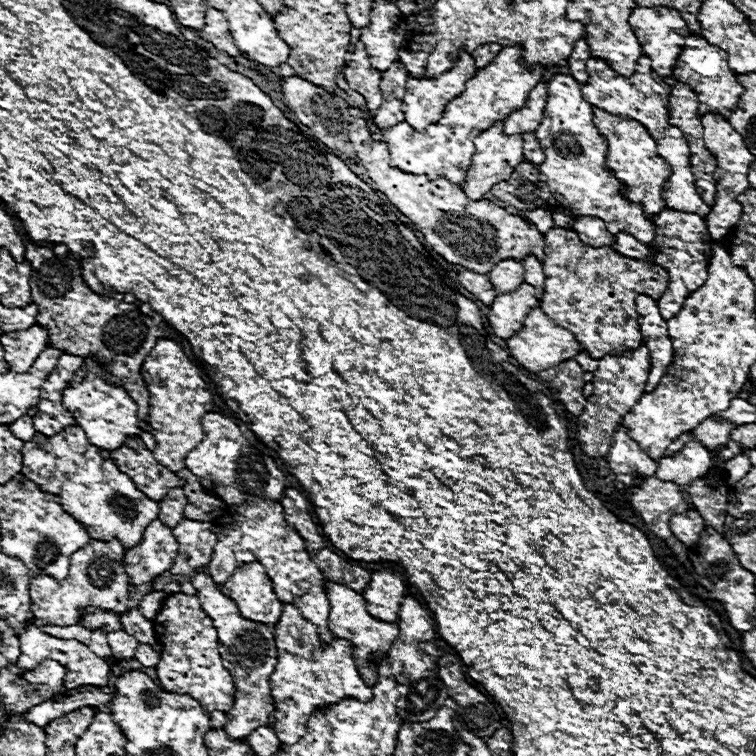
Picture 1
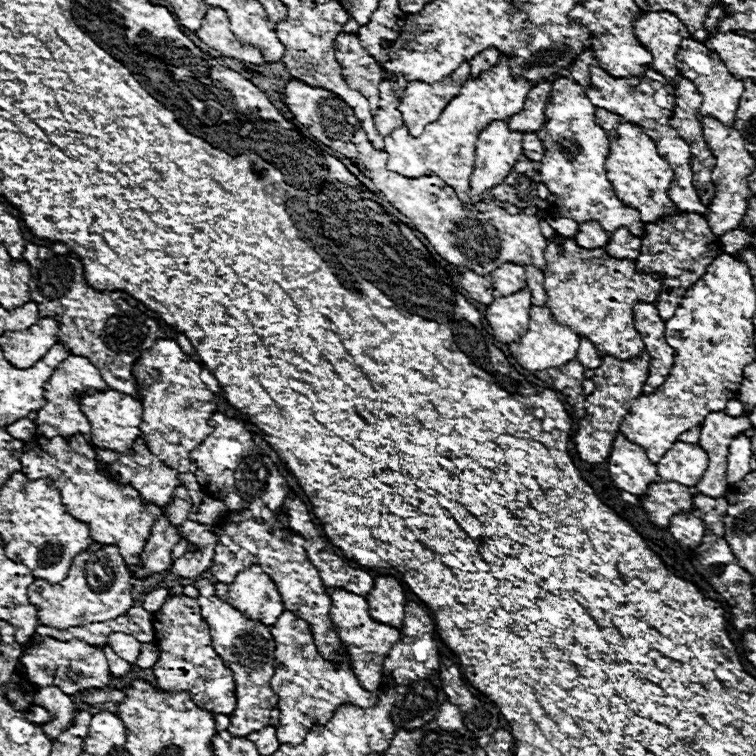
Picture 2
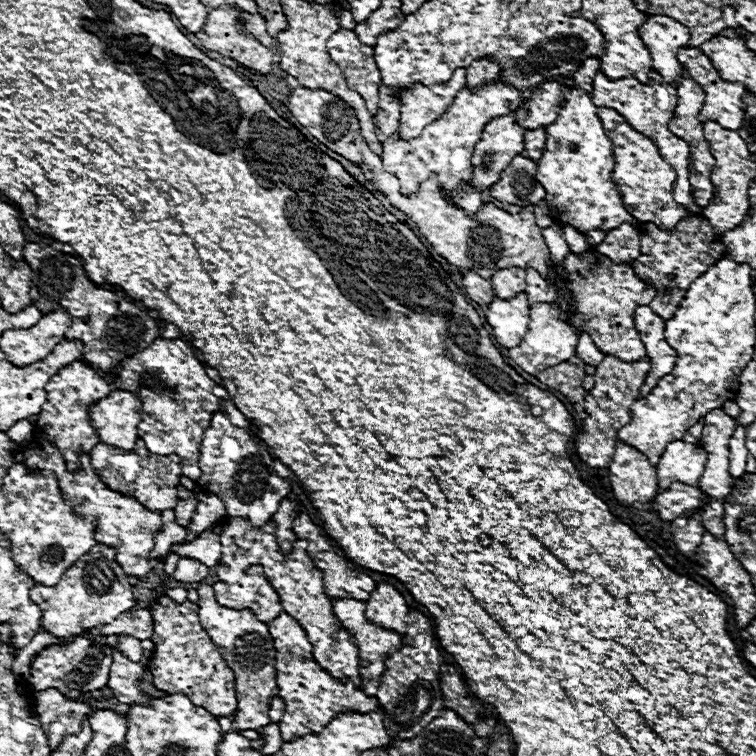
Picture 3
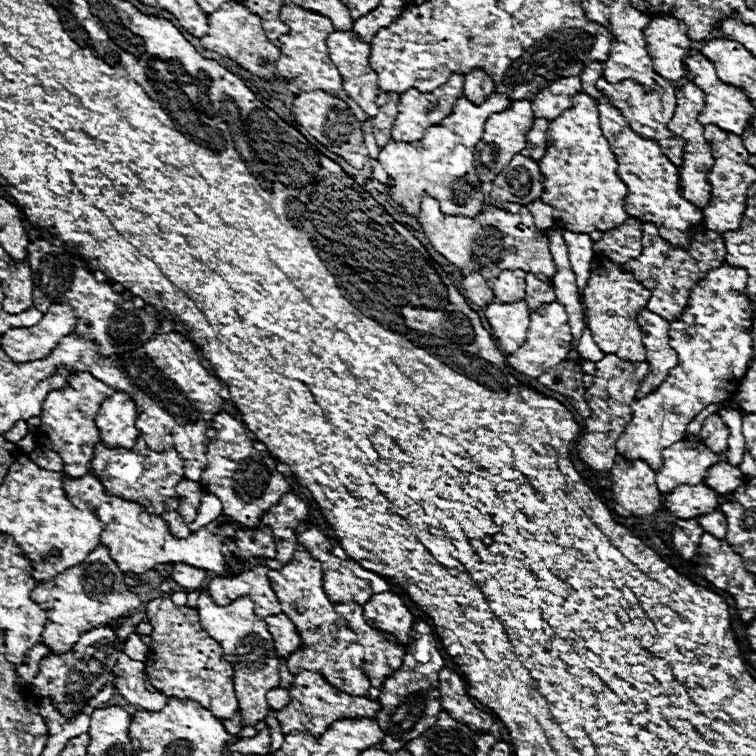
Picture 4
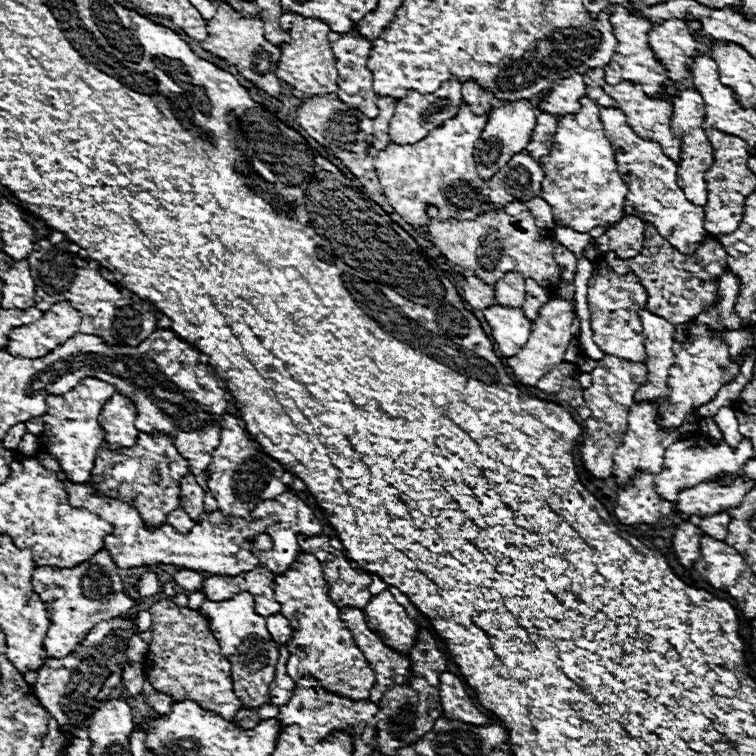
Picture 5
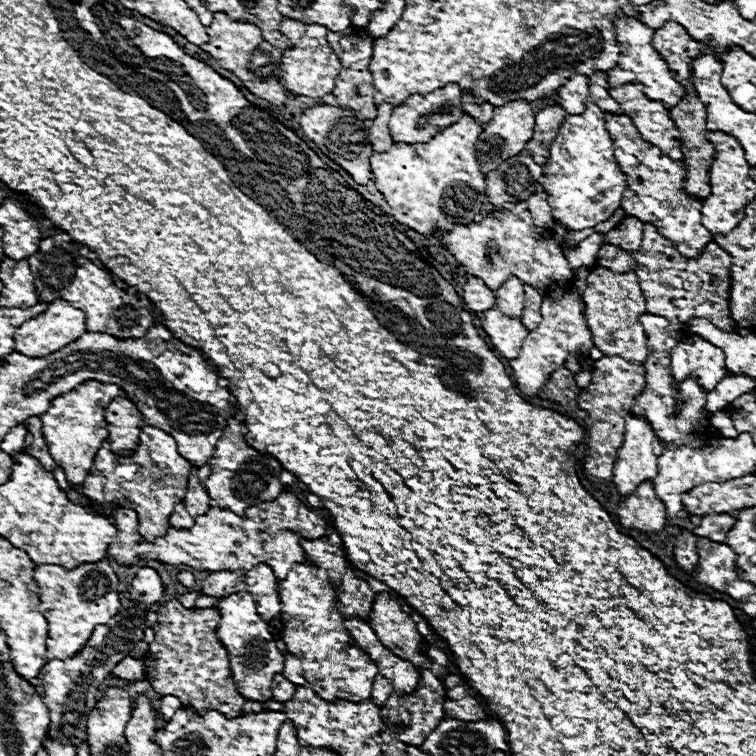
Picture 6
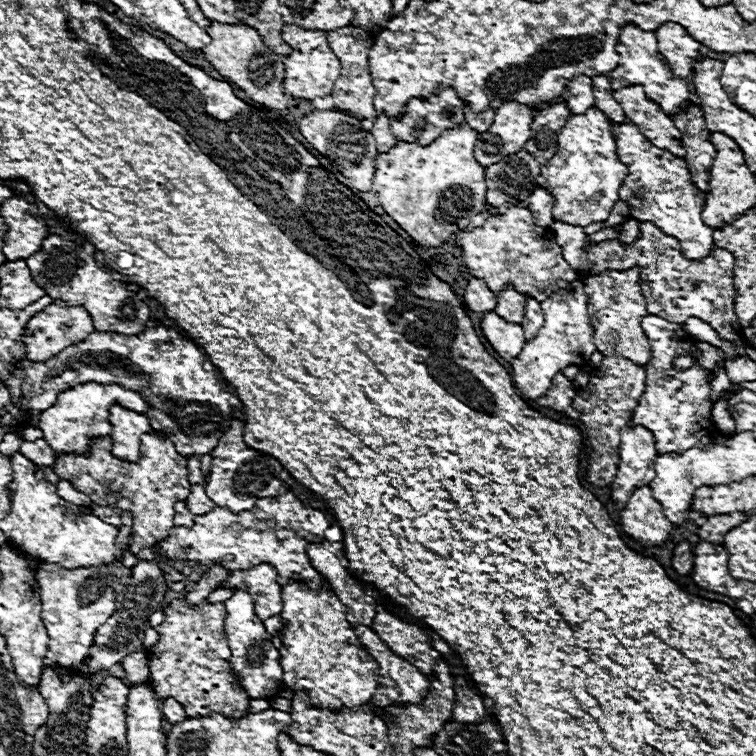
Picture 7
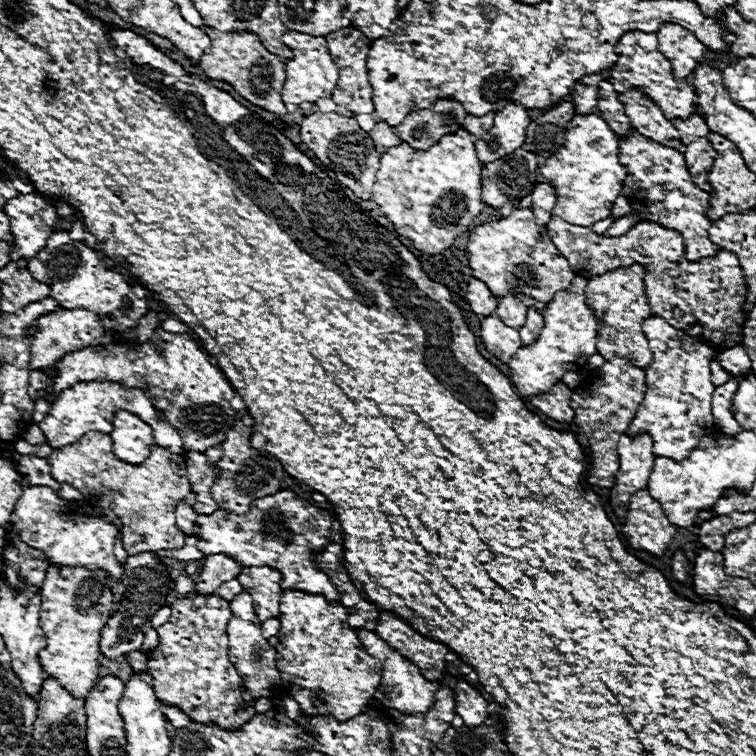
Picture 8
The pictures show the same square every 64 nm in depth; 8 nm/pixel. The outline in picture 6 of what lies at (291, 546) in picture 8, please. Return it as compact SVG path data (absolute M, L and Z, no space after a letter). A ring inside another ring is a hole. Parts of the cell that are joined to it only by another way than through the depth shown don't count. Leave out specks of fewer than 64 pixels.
M284 492L276 500L260 502L260 508L266 510L260 516L236 516L228 510L210 508L204 514L204 526L194 524L192 530L168 528L164 536L158 536L154 542L142 540L138 532L138 516L130 508L102 508L106 516L114 516L114 526L118 530L118 542L110 542L108 556L120 566L130 566L134 560L158 560L164 564L186 564L196 570L250 570L252 566L264 562L268 564L278 580L284 580L288 570L294 564L304 562L306 554L298 544L300 538L320 538L326 534L326 522L316 512L312 512L302 500L294 494Z

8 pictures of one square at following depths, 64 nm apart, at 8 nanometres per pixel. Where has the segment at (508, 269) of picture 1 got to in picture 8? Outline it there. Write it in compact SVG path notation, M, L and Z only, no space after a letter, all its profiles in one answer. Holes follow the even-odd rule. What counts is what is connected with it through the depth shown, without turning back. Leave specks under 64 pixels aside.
M502 296L500 306L496 308L496 316L508 326L522 328L524 320L526 320L526 306L516 296Z

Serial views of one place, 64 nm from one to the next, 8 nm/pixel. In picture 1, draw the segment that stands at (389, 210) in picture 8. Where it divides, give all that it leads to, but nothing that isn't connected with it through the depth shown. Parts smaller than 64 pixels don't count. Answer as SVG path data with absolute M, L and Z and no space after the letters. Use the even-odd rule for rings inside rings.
M522 46L502 48L500 54L492 60L492 64L484 66L484 70L476 72L476 78L466 82L466 90L456 102L450 102L442 114L442 118L424 132L414 130L408 122L398 122L390 128L378 128L374 122L368 124L370 132L382 134L390 146L392 166L400 166L400 170L408 170L410 174L426 174L430 180L446 178L462 186L464 174L474 156L474 138L484 132L488 126L504 120L512 110L518 110L528 100L528 94L534 86L538 86L544 78L544 66L536 64L528 70L522 62Z

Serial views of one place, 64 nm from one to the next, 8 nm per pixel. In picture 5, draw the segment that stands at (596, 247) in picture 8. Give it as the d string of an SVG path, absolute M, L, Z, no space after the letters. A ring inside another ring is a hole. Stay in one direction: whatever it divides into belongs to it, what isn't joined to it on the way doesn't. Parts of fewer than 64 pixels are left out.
M650 222L646 224L644 230L644 248L636 258L620 260L614 256L614 252L604 254L604 258L610 264L610 268L616 270L618 274L634 272L640 284L648 290L646 310L652 310L652 314L668 318L668 322L672 324L684 324L688 322L688 318L694 318L706 306L712 306L716 296L716 284L712 282L712 278L716 278L716 274L722 274L728 268L726 264L728 254L724 246L720 246L716 236L708 234L698 244L694 254L686 256L678 252L674 246L670 246L670 242L666 242Z

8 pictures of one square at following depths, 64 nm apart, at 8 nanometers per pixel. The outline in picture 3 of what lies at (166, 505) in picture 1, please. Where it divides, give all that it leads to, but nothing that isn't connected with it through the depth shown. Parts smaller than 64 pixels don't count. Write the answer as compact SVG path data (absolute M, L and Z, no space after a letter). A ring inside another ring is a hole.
M180 488L178 490L178 504L174 508L174 514L176 514L176 522L180 522L180 526L188 526L188 522L192 520L192 514L196 510L196 496L192 496L186 488Z

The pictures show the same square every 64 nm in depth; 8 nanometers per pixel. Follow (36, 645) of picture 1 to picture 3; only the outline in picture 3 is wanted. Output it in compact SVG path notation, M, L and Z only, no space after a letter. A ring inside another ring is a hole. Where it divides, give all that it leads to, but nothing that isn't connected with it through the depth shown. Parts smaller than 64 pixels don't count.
M76 638L74 642L68 642L64 646L60 644L50 644L44 648L34 660L32 660L32 678L28 680L34 690L46 690L46 688L56 688L70 700L86 698L94 690L102 690L108 686L108 676L110 676L110 664L112 664L112 650L106 644L106 638Z

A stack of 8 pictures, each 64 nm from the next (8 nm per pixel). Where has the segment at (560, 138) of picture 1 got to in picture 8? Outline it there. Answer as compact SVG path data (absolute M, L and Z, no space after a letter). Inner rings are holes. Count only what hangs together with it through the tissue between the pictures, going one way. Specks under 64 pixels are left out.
M576 114L566 130L560 150L540 166L544 180L556 190L554 216L564 218L574 226L592 226L610 216L614 200L620 196L626 168L618 162L618 136L610 130L608 122L598 114Z

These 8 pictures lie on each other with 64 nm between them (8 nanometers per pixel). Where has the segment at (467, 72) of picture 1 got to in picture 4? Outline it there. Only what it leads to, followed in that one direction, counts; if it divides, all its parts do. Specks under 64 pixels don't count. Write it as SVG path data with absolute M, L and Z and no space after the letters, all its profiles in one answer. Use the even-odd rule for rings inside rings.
M456 72L456 74L452 74L452 78L450 78L444 86L438 86L434 92L420 92L420 90L416 90L416 88L406 90L406 92L400 96L398 118L396 118L396 126L392 128L392 138L394 138L394 140L402 140L402 142L420 140L420 138L424 136L426 126L434 126L436 122L444 120L444 118L452 112L452 106L454 106L456 100L460 98L462 88L464 88L464 74Z

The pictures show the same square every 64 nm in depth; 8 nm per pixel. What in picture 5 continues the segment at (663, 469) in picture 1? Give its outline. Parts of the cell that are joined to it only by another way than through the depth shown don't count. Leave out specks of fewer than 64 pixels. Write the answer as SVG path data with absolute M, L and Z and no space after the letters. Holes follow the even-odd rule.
M744 438L736 450L732 450L726 442L720 446L712 446L706 440L674 442L664 452L664 470L660 474L656 474L656 492L662 498L666 498L668 502L676 502L678 492L682 488L692 488L692 486L706 482L706 480L712 480L720 474L734 474L734 472L740 474L744 462L750 458L754 458L754 450L752 450L752 444L748 442L748 438Z

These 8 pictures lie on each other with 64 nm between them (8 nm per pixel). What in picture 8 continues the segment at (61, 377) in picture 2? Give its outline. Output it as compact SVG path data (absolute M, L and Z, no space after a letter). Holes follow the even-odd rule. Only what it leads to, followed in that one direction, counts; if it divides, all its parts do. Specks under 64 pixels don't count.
M80 382L64 392L60 392L58 398L54 400L50 412L44 416L44 420L38 426L46 436L46 444L50 444L52 448L62 448L62 446L78 442L90 430L110 434L114 428L112 418L114 418L116 410L128 410L132 414L138 414L152 426L154 438L156 438L156 442L160 442L160 446L168 446L168 450L176 450L176 454L182 454L180 436L176 434L176 430L172 430L172 426L168 426L168 422L164 422L156 414L156 408L152 406L152 402L144 394L144 390L126 388L116 382Z

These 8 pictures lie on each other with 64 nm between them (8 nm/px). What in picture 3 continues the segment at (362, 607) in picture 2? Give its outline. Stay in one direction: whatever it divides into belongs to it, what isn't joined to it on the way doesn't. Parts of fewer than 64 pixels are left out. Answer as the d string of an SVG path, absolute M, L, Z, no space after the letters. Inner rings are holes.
M334 598L332 600L332 610L334 616L342 622L342 626L346 628L346 632L358 642L358 664L360 664L360 680L362 680L362 690L368 696L376 696L378 684L380 684L380 676L384 672L384 660L388 656L392 656L394 652L398 652L402 648L402 636L394 630L376 626L372 622L366 620L366 602L362 600L354 600L354 598Z

